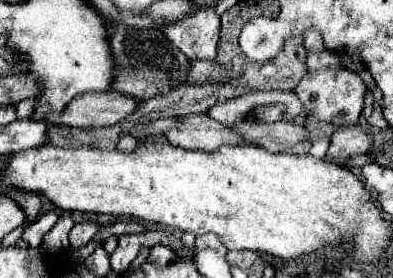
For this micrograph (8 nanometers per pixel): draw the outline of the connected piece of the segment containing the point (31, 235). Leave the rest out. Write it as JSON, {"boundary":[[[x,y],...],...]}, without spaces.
{"boundary":[[[50,212],[50,214],[44,214],[40,216],[36,222],[28,224],[24,234],[22,234],[22,240],[30,246],[30,248],[38,248],[40,242],[42,242],[42,236],[56,224],[58,220],[58,214],[56,212]]]}

